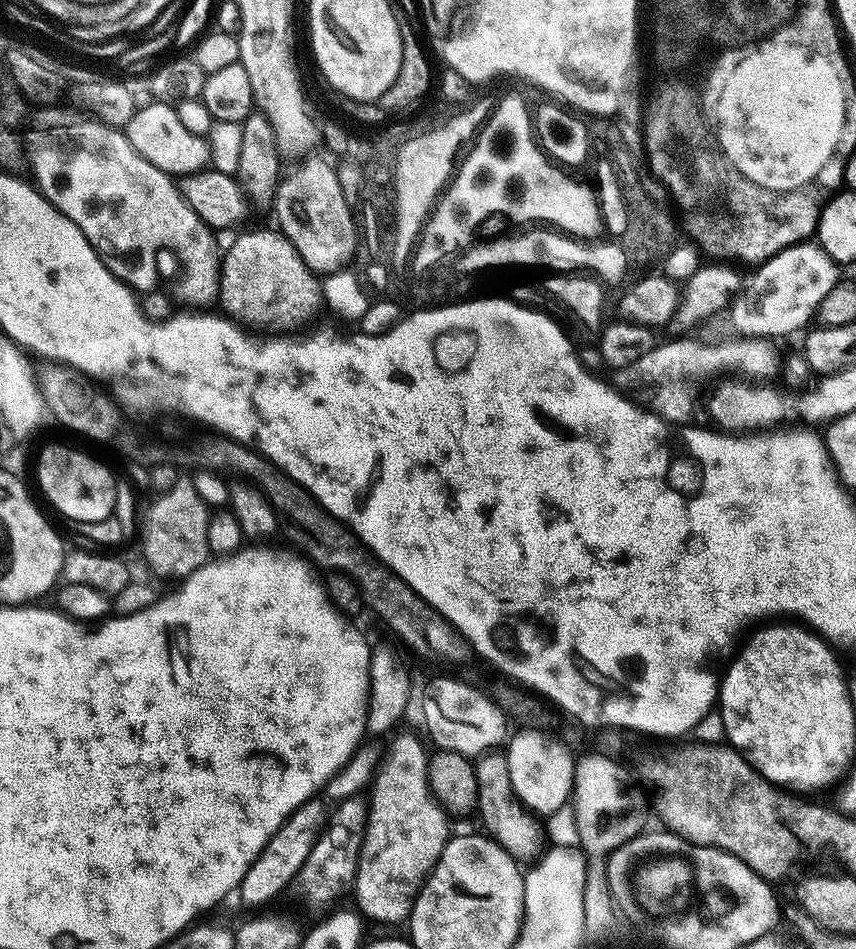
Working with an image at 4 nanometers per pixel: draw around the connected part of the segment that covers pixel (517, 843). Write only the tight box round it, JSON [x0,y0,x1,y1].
[475,752,546,863]

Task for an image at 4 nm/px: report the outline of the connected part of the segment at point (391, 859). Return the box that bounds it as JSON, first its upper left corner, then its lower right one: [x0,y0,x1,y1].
[354,732,450,925]

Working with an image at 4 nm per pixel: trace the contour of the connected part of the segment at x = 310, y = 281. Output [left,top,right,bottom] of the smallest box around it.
[220,228,325,332]

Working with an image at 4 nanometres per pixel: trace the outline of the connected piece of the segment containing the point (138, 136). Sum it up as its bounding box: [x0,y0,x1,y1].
[126,102,210,177]

